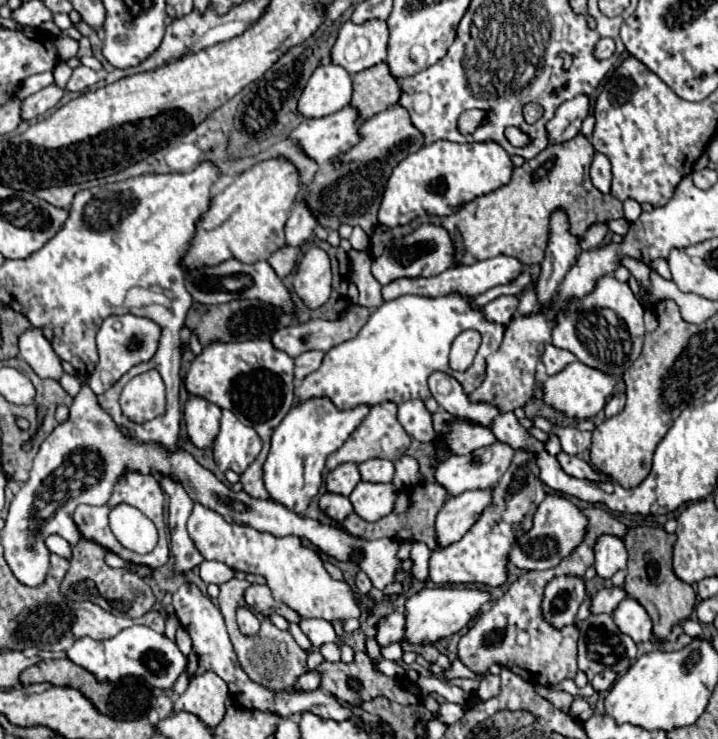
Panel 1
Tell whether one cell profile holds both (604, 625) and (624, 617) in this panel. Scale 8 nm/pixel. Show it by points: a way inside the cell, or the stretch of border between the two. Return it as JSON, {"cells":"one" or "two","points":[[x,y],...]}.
{"cells":"two","points":[[613,614],[616,626],[619,627],[621,633],[629,635],[637,644]]}

